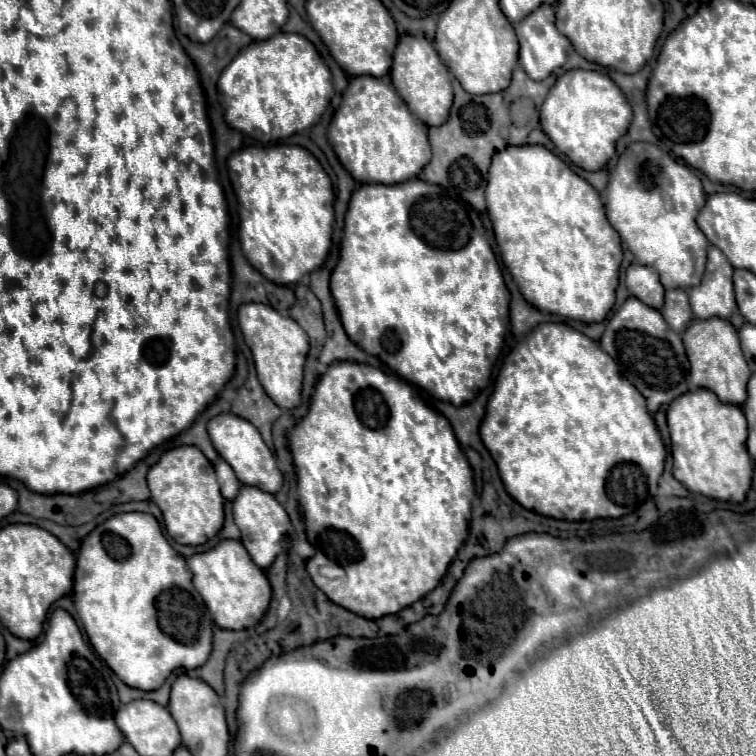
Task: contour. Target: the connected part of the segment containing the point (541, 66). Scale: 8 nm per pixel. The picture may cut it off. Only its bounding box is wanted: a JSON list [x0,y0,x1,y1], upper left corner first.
[515,6,569,80]

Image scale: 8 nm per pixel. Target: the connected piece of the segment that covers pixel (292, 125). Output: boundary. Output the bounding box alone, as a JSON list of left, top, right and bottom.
[217,32,331,144]

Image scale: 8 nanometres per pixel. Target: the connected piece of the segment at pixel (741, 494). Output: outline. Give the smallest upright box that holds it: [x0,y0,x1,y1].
[667,388,753,504]

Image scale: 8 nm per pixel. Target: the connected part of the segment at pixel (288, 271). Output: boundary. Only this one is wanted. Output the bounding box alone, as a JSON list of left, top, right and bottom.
[229,146,333,286]

